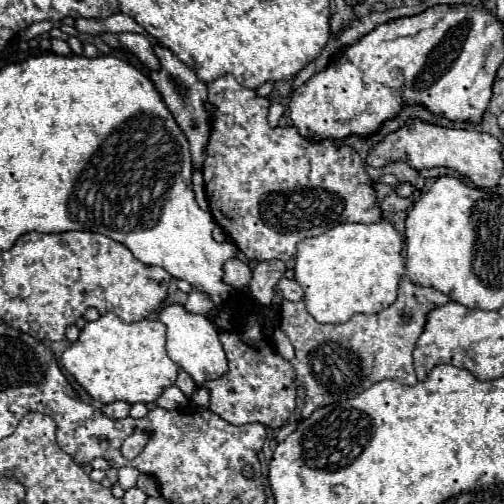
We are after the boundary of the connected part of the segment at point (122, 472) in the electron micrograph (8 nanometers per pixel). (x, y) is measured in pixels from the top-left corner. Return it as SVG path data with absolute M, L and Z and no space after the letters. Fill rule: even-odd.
M120 468L118 470L118 484L124 490L134 488L136 486L136 480L138 480L138 470L136 468Z

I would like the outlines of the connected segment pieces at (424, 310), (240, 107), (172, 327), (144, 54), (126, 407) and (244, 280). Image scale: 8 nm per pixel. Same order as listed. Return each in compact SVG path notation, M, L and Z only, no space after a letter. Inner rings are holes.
M404 278L398 288L398 298L392 306L384 308L378 314L354 314L344 324L320 324L316 322L304 302L282 300L282 322L280 328L290 338L296 356L292 366L296 370L296 380L306 390L306 404L302 408L302 418L308 418L316 408L322 408L332 402L340 402L346 398L354 398L360 392L372 386L374 362L378 358L378 382L392 378L402 384L416 384L416 372L412 366L414 344L426 326L426 316L434 308L452 302L446 294L430 288L414 284Z
M224 74L220 78L216 78L214 82L208 84L208 100L214 104L214 120L212 120L212 130L210 130L210 142L206 148L206 160L202 166L202 174L204 174L204 188L206 188L206 196L208 196L208 204L210 204L210 212L216 220L216 224L230 234L230 238L234 240L234 244L238 246L240 252L244 252L244 256L248 260L254 262L264 262L264 260L290 260L296 254L296 244L300 240L306 238L314 238L320 236L322 232L328 232L330 228L334 228L336 224L344 224L344 222L378 222L380 220L380 206L376 202L376 192L374 192L374 184L370 180L370 176L364 170L364 162L360 158L360 154L352 148L352 146L336 146L334 140L320 140L320 142L310 142L306 140L294 126L286 126L286 128L272 128L268 124L268 108L270 108L270 98L262 98L256 94L256 90L252 88L244 88L242 84L236 82L234 76Z
M168 304L168 306L158 310L158 320L164 322L164 326L166 326L166 340L168 340L166 350L168 350L168 356L184 372L188 372L196 384L200 384L204 380L220 378L222 374L226 374L228 364L226 364L222 344L218 340L218 330L206 316L192 314L182 304Z
M124 34L124 36L118 36L120 38L120 42L130 50L130 52L134 52L144 64L148 64L152 70L156 70L158 68L158 58L154 56L154 52L152 52L152 44L150 44L150 40L146 38L146 36L142 36L142 34Z
M112 402L102 406L102 412L110 418L126 418L130 412L130 404L128 402Z
M238 258L228 260L222 270L224 270L222 282L224 282L224 284L230 284L234 290L240 290L240 288L248 286L250 280L252 280L252 270L250 270L250 266L244 264L244 262L238 260Z

